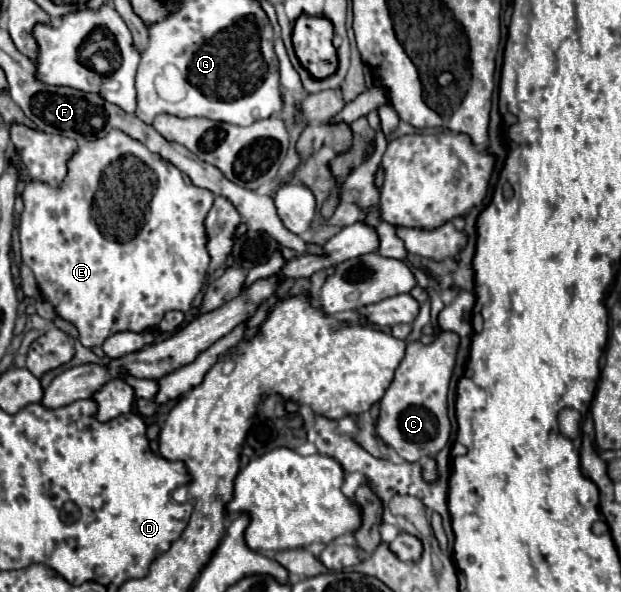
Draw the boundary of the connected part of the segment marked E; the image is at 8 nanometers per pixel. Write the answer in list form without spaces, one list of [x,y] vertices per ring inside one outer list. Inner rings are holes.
[[[111,130],[105,138],[99,138],[95,142],[89,142],[83,148],[77,148],[73,152],[73,156],[67,160],[67,174],[65,180],[59,186],[51,186],[45,184],[41,180],[33,180],[25,186],[23,190],[23,214],[21,214],[21,230],[19,230],[19,238],[21,238],[21,256],[25,260],[25,264],[33,270],[35,278],[37,278],[37,286],[39,292],[53,304],[55,312],[59,318],[71,322],[77,330],[79,330],[79,340],[83,346],[93,348],[93,346],[101,346],[111,334],[121,332],[121,330],[133,330],[133,332],[141,332],[145,328],[155,328],[159,326],[159,322],[163,320],[165,312],[169,310],[179,310],[179,312],[187,312],[193,304],[193,300],[197,298],[201,284],[205,280],[207,268],[209,268],[209,254],[205,248],[207,242],[207,234],[205,234],[205,226],[203,220],[213,204],[213,194],[205,188],[197,188],[197,186],[187,186],[183,182],[181,172],[167,160],[163,160],[157,154],[151,154],[141,142],[129,138],[127,134],[123,134],[121,130]],[[161,176],[165,176],[165,200],[161,200]]]

